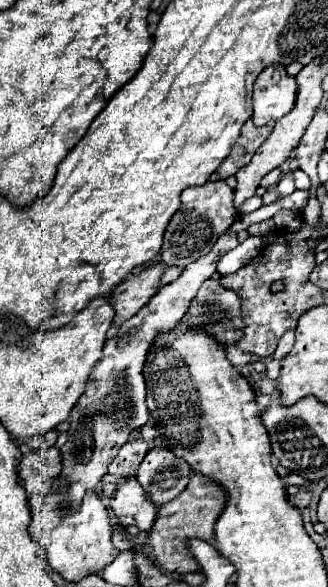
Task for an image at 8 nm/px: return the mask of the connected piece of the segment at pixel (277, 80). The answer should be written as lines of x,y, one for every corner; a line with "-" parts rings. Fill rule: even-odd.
272,64
254,82
254,114
252,122
264,126
270,120
286,116
296,100
296,78
286,72
286,66

